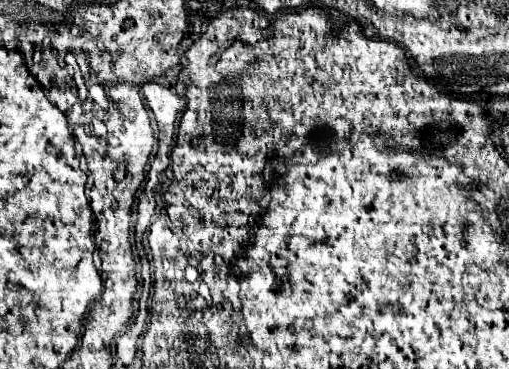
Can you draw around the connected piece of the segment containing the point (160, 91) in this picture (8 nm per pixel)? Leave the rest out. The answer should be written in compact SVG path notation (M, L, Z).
M155 82L143 84L143 96L145 96L145 100L147 100L147 104L155 116L157 126L159 126L157 155L161 157L164 163L163 158L168 157L171 151L171 138L173 136L169 136L169 134L173 134L177 114L185 108L185 98L181 98L173 90L169 90L161 84L155 84Z

